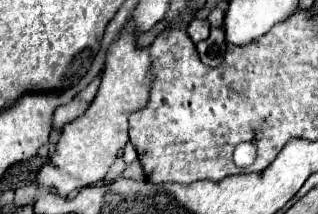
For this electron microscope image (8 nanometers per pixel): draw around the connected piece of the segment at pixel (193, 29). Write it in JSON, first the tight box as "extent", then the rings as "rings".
{"extent":[188,19,210,43],"rings":[[[192,19],[188,25],[188,35],[194,43],[200,43],[204,39],[208,39],[210,35],[210,23],[206,19]]]}

